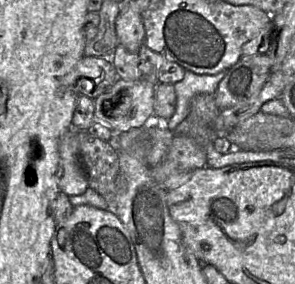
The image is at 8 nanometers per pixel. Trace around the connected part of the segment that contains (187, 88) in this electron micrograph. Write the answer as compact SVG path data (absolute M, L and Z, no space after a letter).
M186 70L182 80L174 85L177 97L176 110L168 119L167 127L173 131L190 113L190 101L197 94L215 94L228 70L214 75L201 75Z

